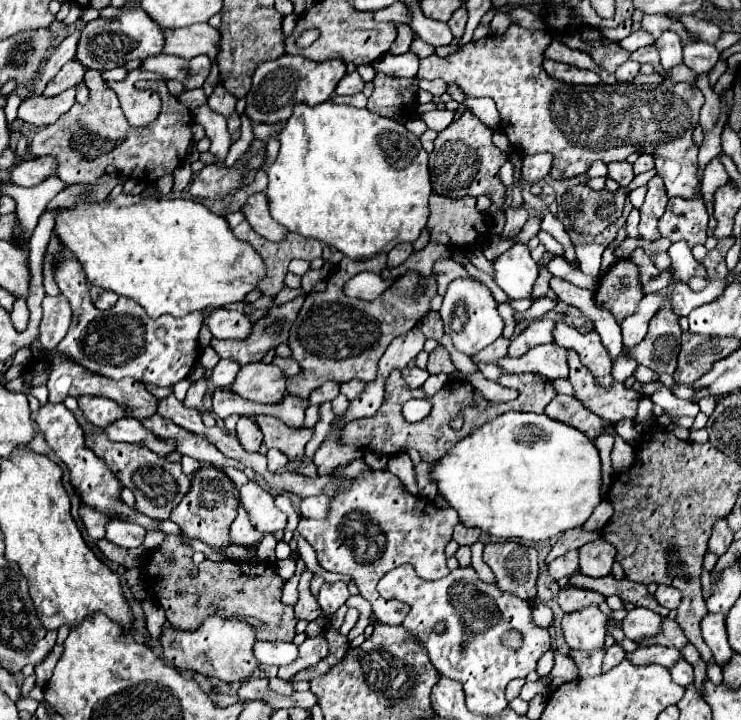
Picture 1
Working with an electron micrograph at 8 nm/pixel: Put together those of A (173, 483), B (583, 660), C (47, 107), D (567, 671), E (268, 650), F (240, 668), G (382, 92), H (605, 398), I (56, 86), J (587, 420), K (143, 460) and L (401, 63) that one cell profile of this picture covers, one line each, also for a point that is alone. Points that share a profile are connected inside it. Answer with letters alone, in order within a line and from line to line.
A K
B
C
D
E
F
G
H
I
J
L

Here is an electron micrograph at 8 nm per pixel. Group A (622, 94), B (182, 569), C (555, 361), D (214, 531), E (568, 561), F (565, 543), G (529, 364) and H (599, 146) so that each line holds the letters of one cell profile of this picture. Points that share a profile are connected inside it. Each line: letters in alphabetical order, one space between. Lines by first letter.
A H
B
C G
D
E
F

